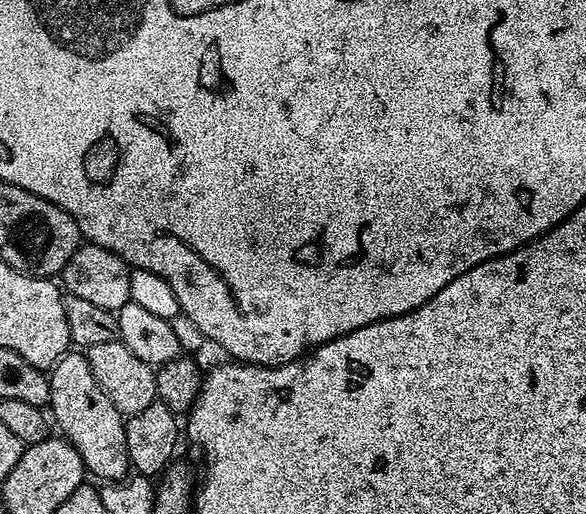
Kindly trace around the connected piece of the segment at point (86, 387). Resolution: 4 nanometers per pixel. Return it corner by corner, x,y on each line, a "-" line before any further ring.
69,350
55,366
50,369
48,376
48,385
50,386
50,398
47,407
50,411
51,419
60,427
59,435
65,440
69,440
78,450
82,458
85,469
92,472
100,479
100,482
115,482
123,480
129,475
130,465
128,462
128,451
126,450
126,430
124,429
125,417
120,415
120,411
106,398
106,390
98,386
98,378
94,378
94,370
90,370
90,362
87,355
80,350

